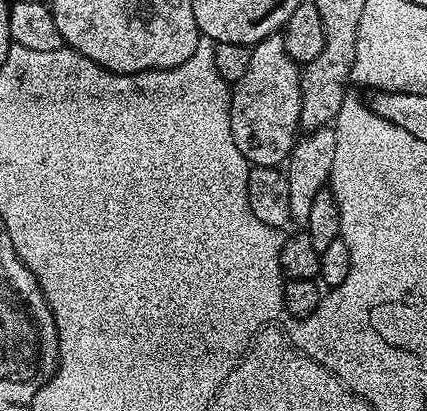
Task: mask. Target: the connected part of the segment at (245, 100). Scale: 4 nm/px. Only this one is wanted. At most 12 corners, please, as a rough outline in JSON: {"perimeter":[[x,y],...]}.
{"perimeter":[[284,34],[252,44],[232,84],[231,137],[281,167],[301,125],[301,72]]}

